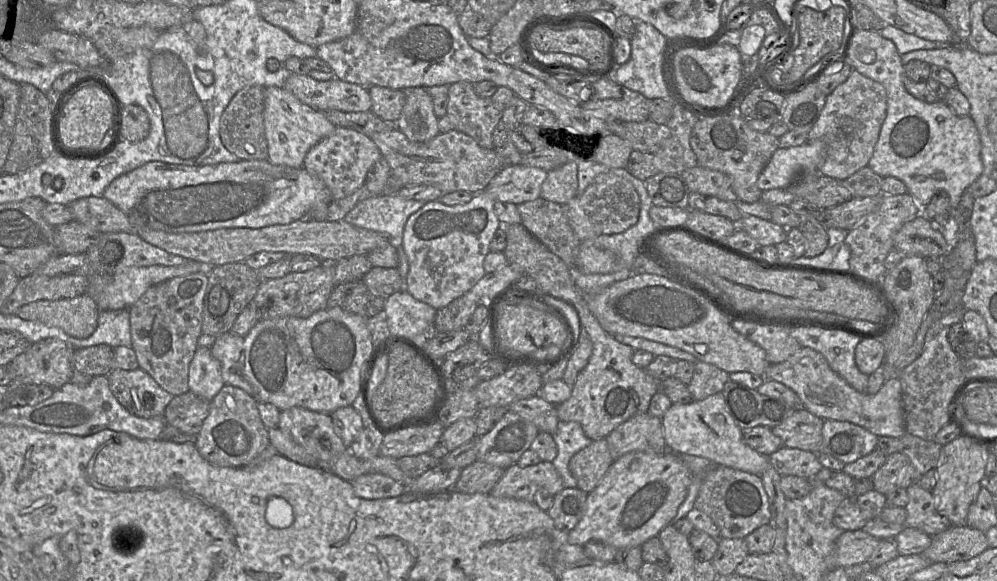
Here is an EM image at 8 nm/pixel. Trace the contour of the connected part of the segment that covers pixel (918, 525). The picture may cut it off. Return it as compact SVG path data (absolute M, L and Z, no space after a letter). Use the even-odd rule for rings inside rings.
M914 484L907 488L907 495L908 504L905 507L907 527L934 537L951 526L949 520L939 513L932 492L926 491L919 484Z

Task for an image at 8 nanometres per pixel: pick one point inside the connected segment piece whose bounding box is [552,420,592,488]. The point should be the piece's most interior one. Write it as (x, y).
(569, 436)

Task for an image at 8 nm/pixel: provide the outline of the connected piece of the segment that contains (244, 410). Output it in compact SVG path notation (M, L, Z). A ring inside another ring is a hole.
M224 384L210 403L210 412L197 436L196 447L201 456L215 466L242 467L268 447L268 430L261 419L258 401L243 389Z

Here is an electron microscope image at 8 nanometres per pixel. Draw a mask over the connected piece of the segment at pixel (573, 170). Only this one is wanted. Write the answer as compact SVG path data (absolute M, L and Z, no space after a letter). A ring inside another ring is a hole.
M567 162L551 171L547 171L547 177L541 187L540 197L566 205L578 194L578 167L576 162Z

